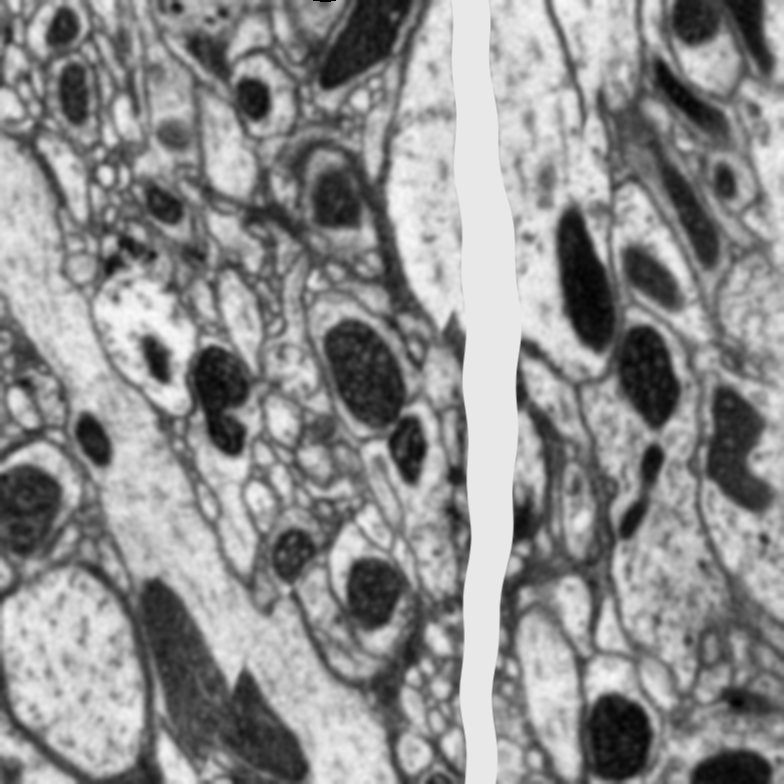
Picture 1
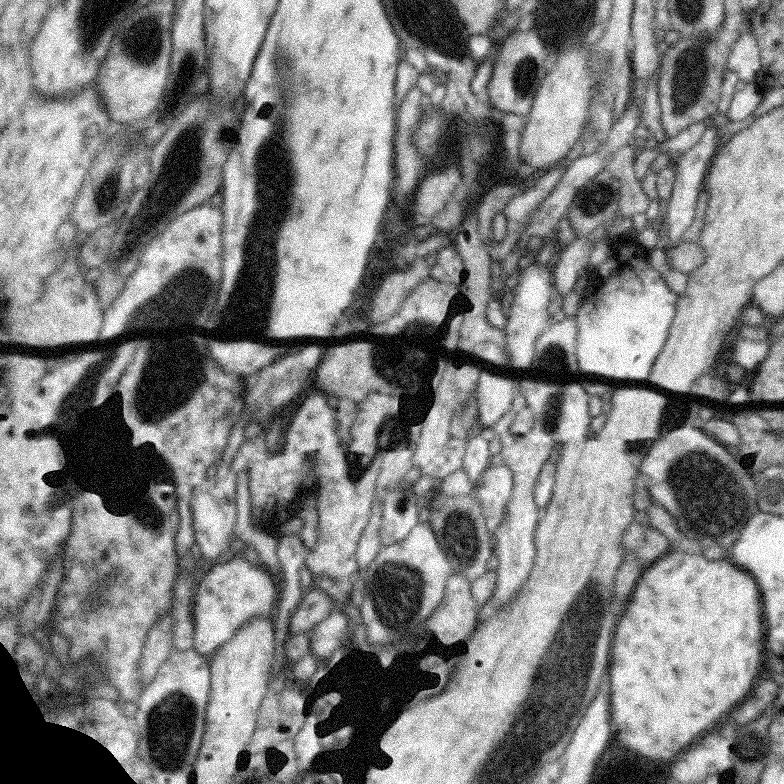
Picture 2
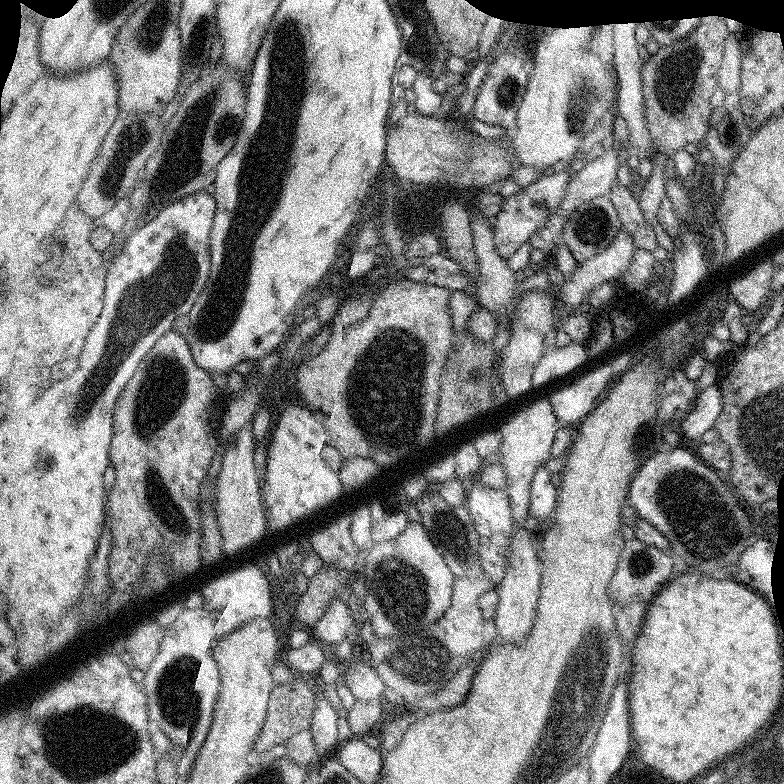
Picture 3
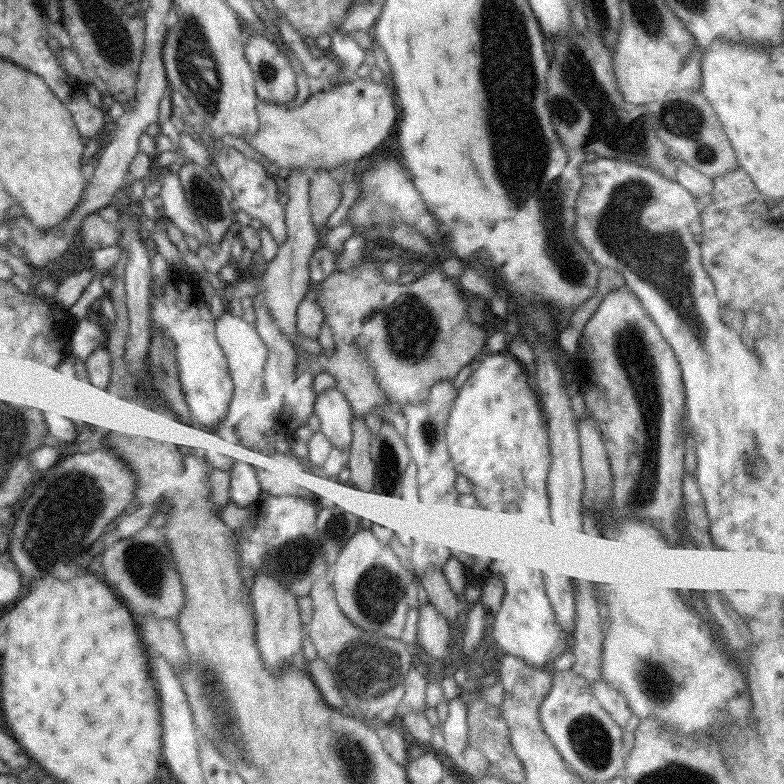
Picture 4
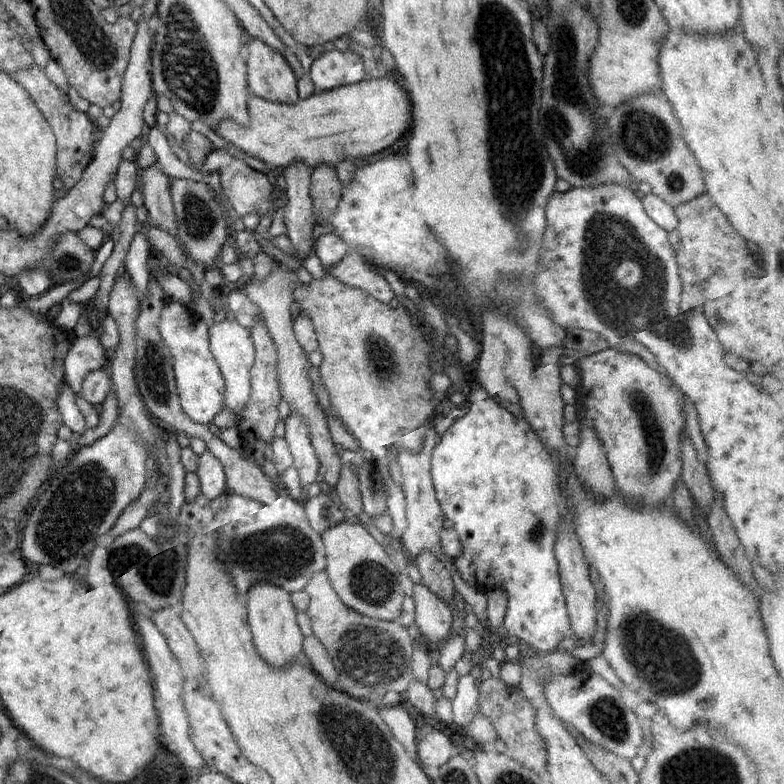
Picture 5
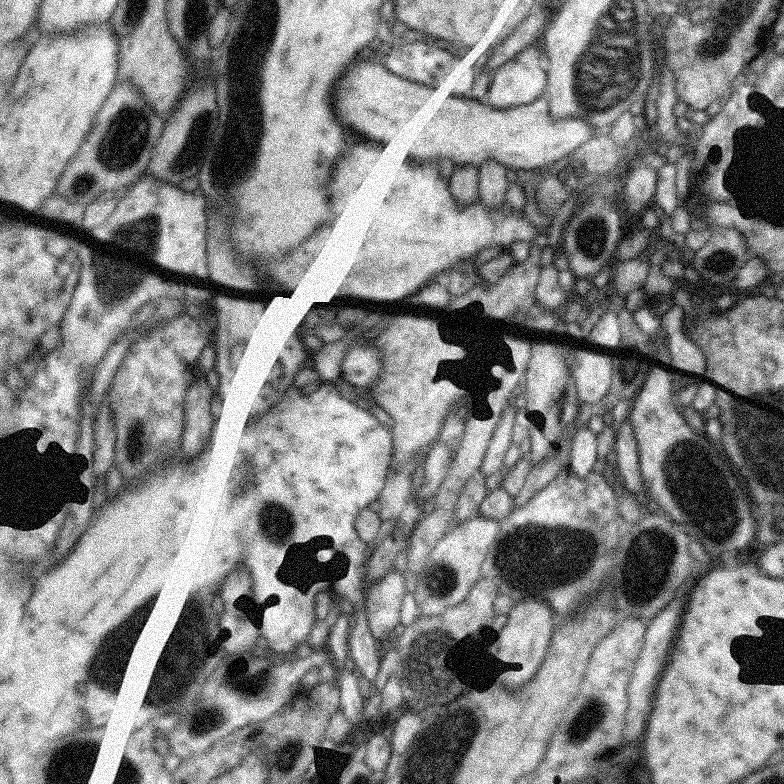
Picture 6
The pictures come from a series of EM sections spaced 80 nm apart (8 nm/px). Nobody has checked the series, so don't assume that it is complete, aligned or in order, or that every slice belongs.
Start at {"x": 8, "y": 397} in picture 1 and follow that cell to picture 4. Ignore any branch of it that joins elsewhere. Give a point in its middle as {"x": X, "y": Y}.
{"x": 61, "y": 427}

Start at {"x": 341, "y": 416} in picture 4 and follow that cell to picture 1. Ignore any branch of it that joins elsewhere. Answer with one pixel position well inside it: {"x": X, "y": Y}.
{"x": 284, "y": 423}

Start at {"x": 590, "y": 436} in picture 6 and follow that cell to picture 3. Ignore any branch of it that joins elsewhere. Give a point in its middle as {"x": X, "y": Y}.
{"x": 542, "y": 494}

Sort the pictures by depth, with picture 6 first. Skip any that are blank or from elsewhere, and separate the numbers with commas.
6, 5, 4, 3, 2, 1

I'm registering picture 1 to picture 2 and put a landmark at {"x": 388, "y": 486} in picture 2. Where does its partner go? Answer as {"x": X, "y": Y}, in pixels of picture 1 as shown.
{"x": 381, "y": 494}

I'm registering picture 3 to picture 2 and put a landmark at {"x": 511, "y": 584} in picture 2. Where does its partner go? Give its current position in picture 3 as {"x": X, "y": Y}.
{"x": 516, "y": 604}

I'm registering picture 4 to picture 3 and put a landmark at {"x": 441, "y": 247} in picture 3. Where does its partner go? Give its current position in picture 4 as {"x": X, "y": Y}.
{"x": 332, "y": 233}

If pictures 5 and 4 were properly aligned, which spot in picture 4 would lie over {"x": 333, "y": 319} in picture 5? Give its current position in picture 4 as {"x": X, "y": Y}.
{"x": 341, "y": 312}

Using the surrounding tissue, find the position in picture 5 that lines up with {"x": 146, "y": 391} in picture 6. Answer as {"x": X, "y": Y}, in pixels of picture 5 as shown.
{"x": 639, "y": 401}

